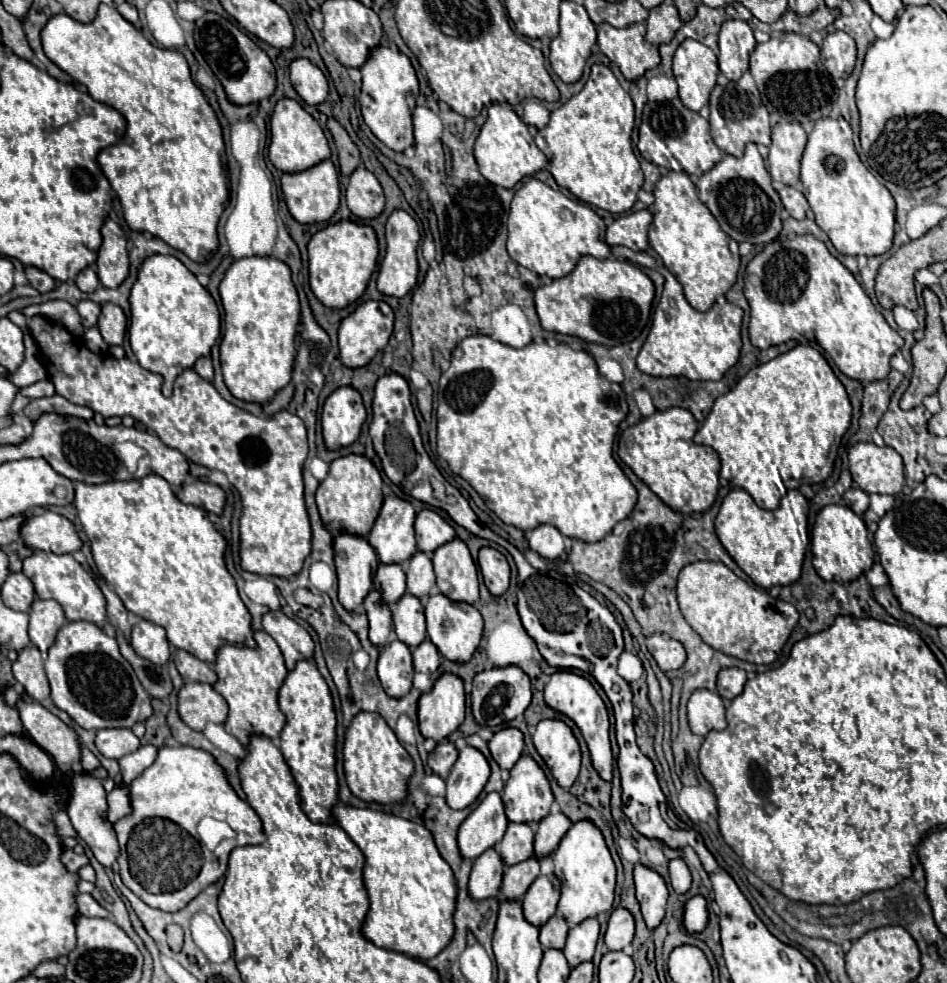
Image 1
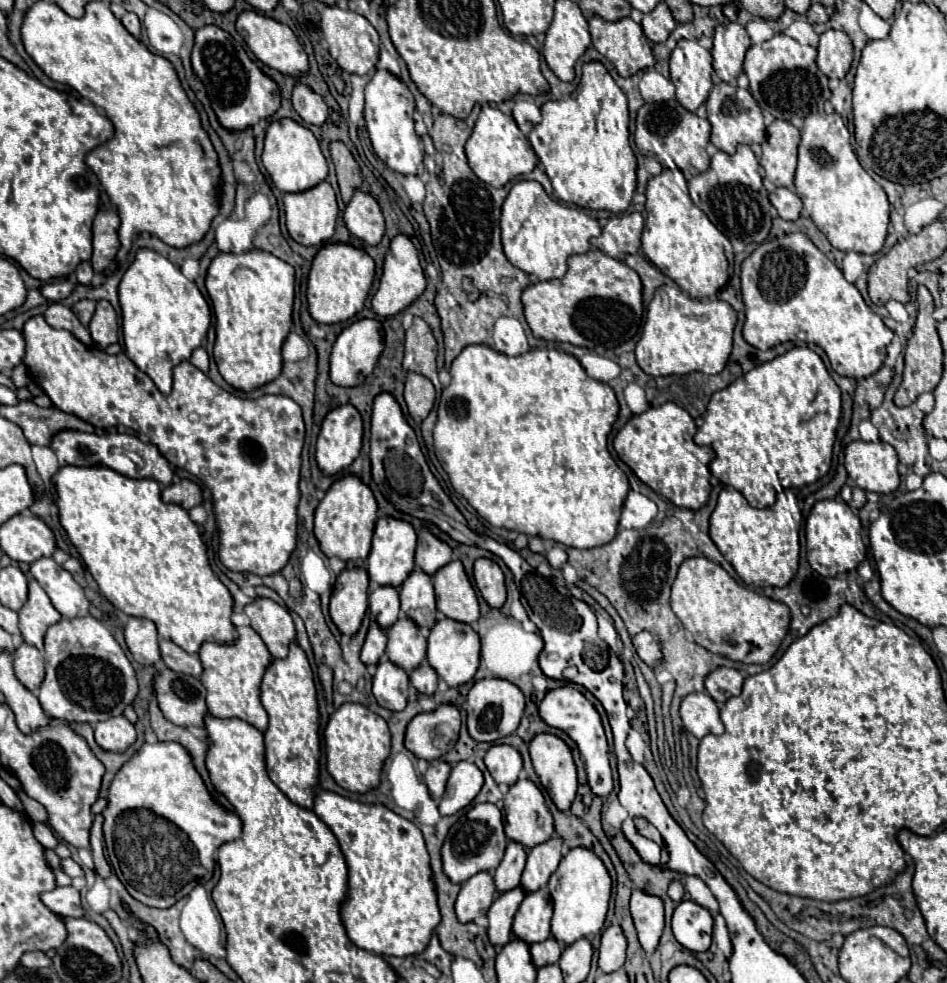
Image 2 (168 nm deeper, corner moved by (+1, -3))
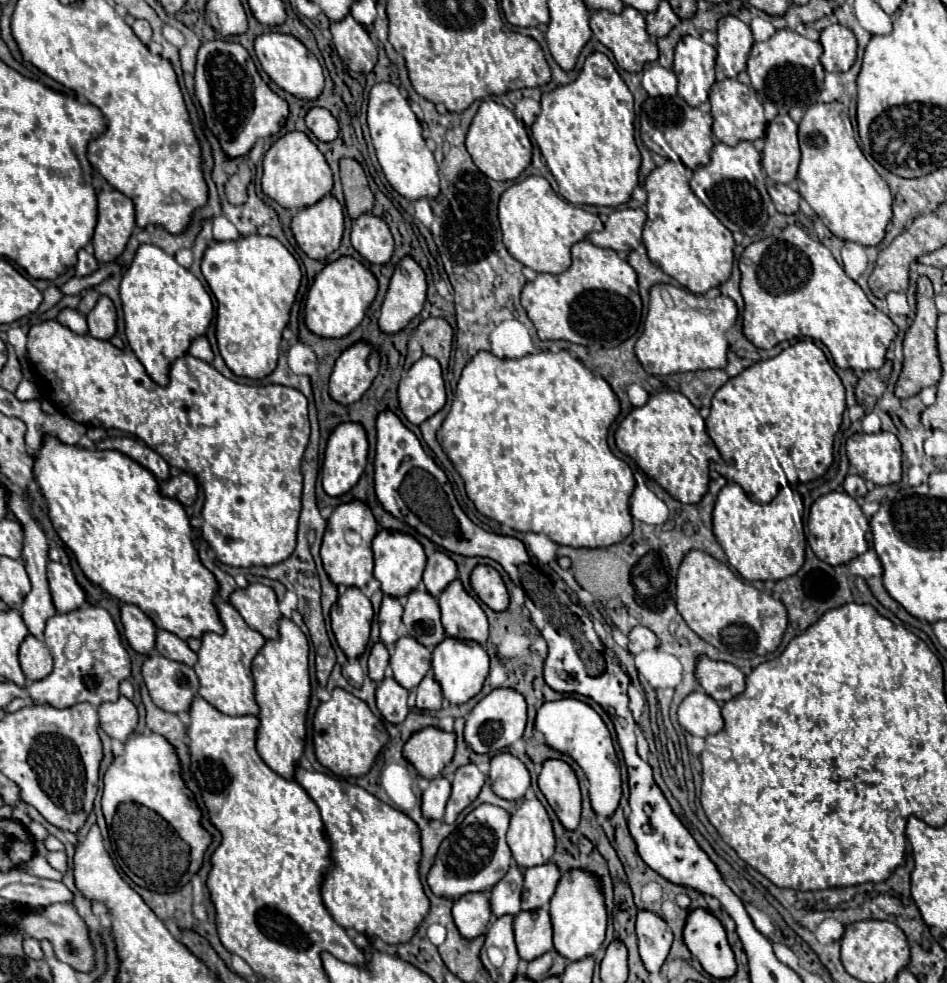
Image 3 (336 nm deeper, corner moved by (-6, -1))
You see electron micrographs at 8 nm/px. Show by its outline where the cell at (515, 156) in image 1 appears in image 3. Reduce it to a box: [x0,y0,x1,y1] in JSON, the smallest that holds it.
[466,100,532,180]

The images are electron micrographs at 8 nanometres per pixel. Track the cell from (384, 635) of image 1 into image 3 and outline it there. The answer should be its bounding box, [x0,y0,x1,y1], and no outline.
[368,642,388,682]

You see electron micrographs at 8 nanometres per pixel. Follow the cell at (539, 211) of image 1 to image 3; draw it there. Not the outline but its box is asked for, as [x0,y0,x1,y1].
[498,176,602,274]

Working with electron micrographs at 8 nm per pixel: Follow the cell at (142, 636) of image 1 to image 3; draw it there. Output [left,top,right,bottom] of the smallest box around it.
[120,604,156,654]

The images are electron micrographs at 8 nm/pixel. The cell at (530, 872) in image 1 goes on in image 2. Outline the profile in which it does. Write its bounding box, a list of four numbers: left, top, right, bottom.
[487,886,525,946]

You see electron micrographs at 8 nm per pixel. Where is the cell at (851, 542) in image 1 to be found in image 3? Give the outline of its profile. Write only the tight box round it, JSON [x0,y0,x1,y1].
[808,492,868,566]

